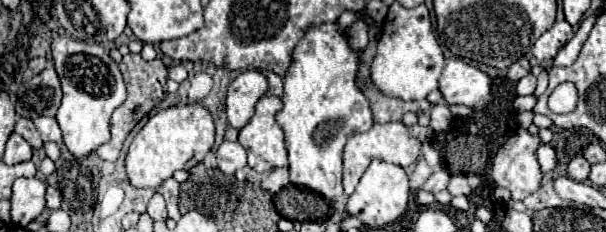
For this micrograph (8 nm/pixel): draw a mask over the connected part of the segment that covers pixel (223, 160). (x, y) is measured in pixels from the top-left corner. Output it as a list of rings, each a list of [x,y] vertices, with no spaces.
[[[224,140],[216,152],[218,168],[224,174],[234,174],[240,168],[246,168],[246,150],[238,142]]]

